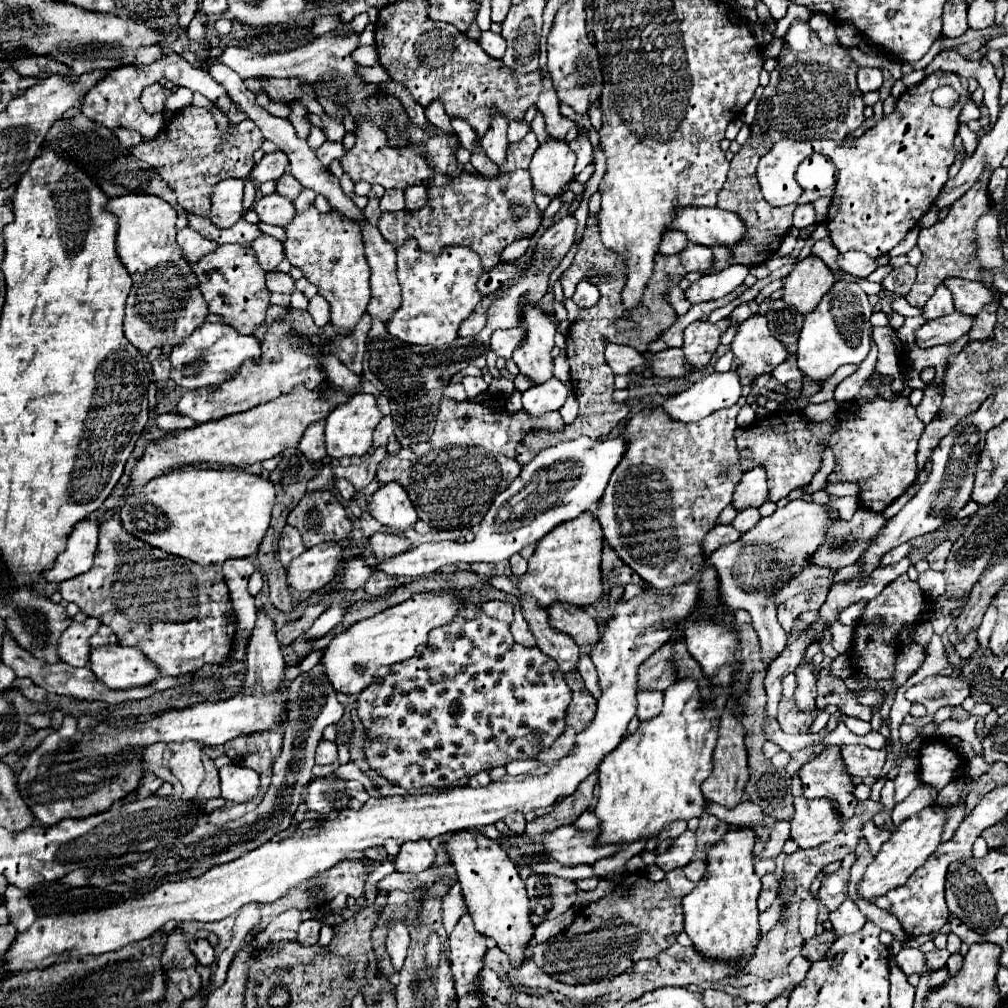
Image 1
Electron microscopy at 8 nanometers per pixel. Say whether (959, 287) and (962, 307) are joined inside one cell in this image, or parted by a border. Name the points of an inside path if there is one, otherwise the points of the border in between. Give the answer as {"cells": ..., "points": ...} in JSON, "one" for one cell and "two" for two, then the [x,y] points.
{"cells":"one","points":[[961,297]]}

